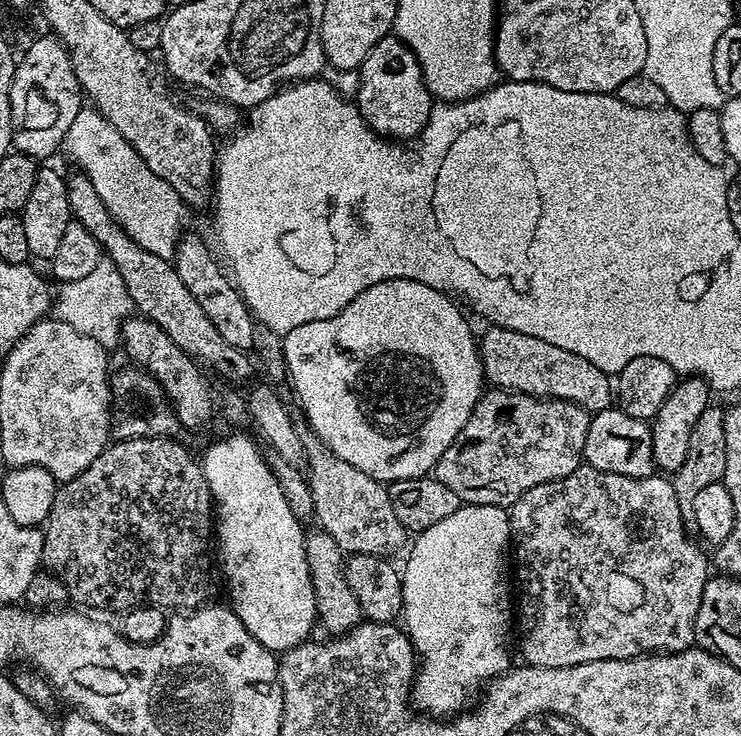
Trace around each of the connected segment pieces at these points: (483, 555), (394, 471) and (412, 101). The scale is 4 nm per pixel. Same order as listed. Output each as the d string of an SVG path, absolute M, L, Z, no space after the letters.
M461 503L460 508L454 510L454 514L448 515L447 518L442 518L442 522L437 522L436 525L430 526L430 530L419 533L413 539L416 541L413 542L412 549L410 549L411 544L407 549L407 552L409 551L408 561L402 564L402 598L404 599L402 624L408 633L409 640L412 641L412 647L416 649L416 659L418 661L418 671L413 685L412 696L418 706L420 704L426 707L423 709L431 710L431 713L437 717L451 718L467 709L469 707L468 700L475 696L476 691L478 691L477 694L481 691L480 680L485 680L485 682L495 680L497 676L502 676L509 671L510 665L513 663L511 660L512 652L514 656L514 596L512 600L511 594L508 593L512 531L510 530L508 513L508 508Z
M387 280L370 286L370 290L362 290L350 306L346 306L334 318L326 318L318 322L306 322L306 326L298 326L295 330L283 333L284 368L292 379L292 388L308 415L308 424L316 437L342 462L350 462L350 466L358 466L362 474L370 474L370 478L381 482L405 480L429 475L435 469L438 458L446 454L446 450L458 438L458 434L466 426L472 416L477 402L486 391L484 367L480 361L477 333L472 333L466 317L460 313L461 305L449 293L434 290L434 286L426 286L413 280Z
M394 34L381 38L358 69L360 81L354 103L376 133L389 140L408 142L420 135L434 107L434 97L424 84L418 58Z

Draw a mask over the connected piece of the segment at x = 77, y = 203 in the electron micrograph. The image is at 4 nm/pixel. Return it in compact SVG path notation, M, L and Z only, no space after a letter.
M76 174L67 183L72 219L82 222L82 226L86 226L86 230L98 238L103 255L118 266L118 274L122 274L122 282L126 282L133 309L144 319L154 321L193 360L204 366L209 364L222 379L251 381L252 364L244 357L247 355L241 349L230 346L222 334L214 330L214 322L206 318L206 310L198 306L198 301L191 296L190 290L186 290L182 278L178 278L175 263L142 250L138 242L130 239L124 227L110 214L110 210L106 210L106 202L98 198L90 178Z

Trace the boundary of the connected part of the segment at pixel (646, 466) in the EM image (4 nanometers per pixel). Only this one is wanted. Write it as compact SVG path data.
M619 406L595 413L588 421L583 463L591 468L606 470L610 474L622 474L630 478L642 478L657 471L654 462L652 426L647 420L630 418Z

